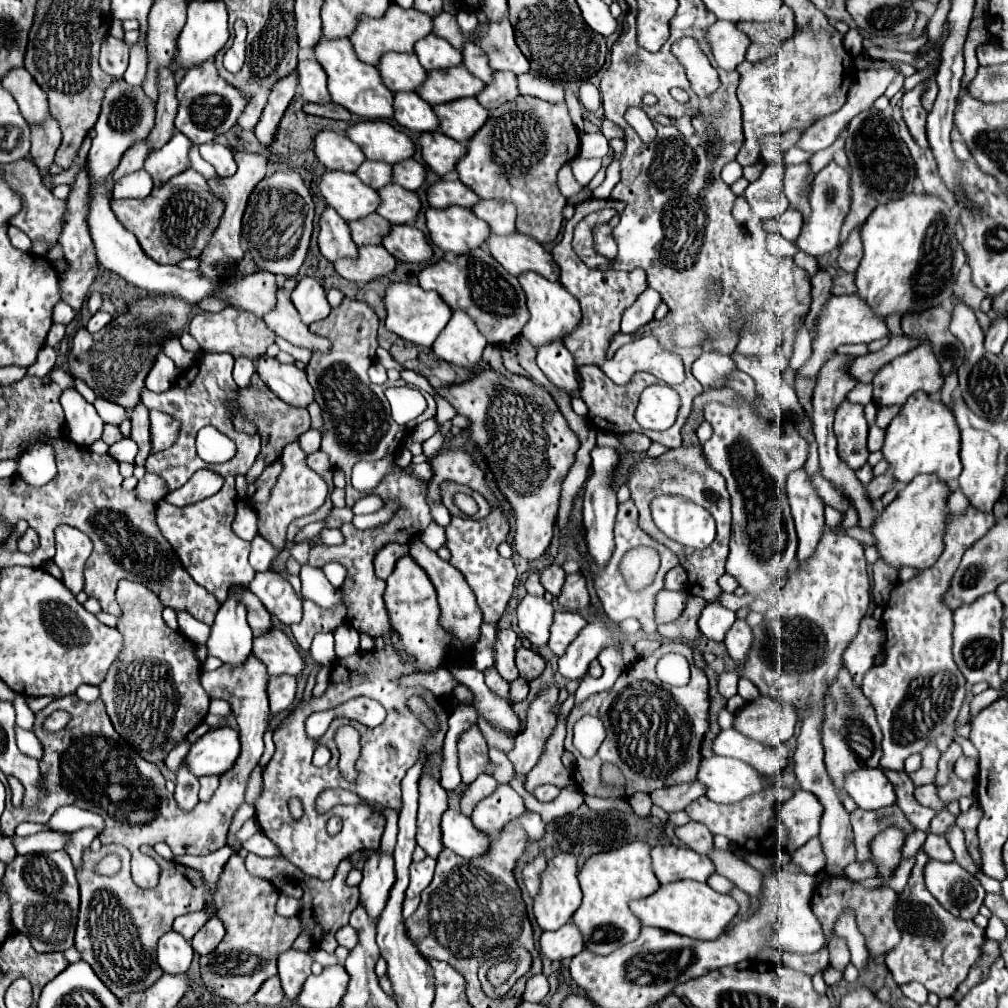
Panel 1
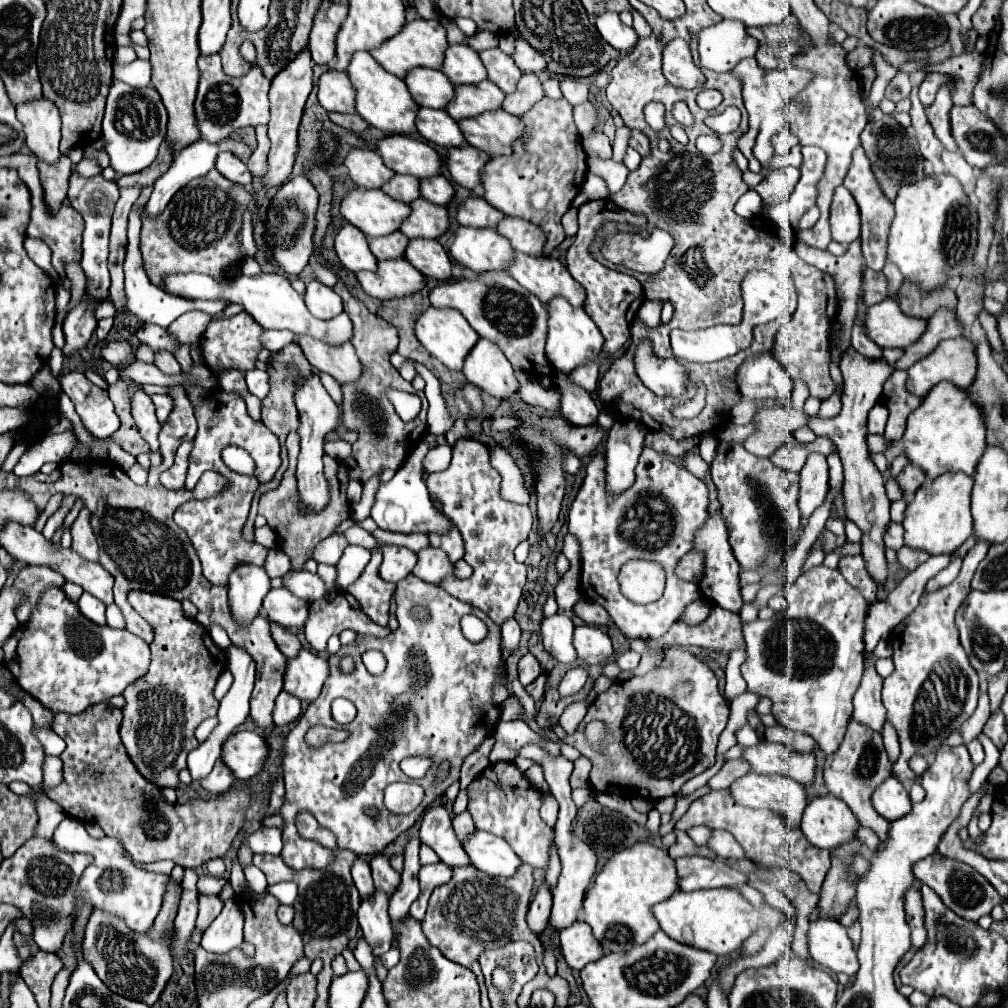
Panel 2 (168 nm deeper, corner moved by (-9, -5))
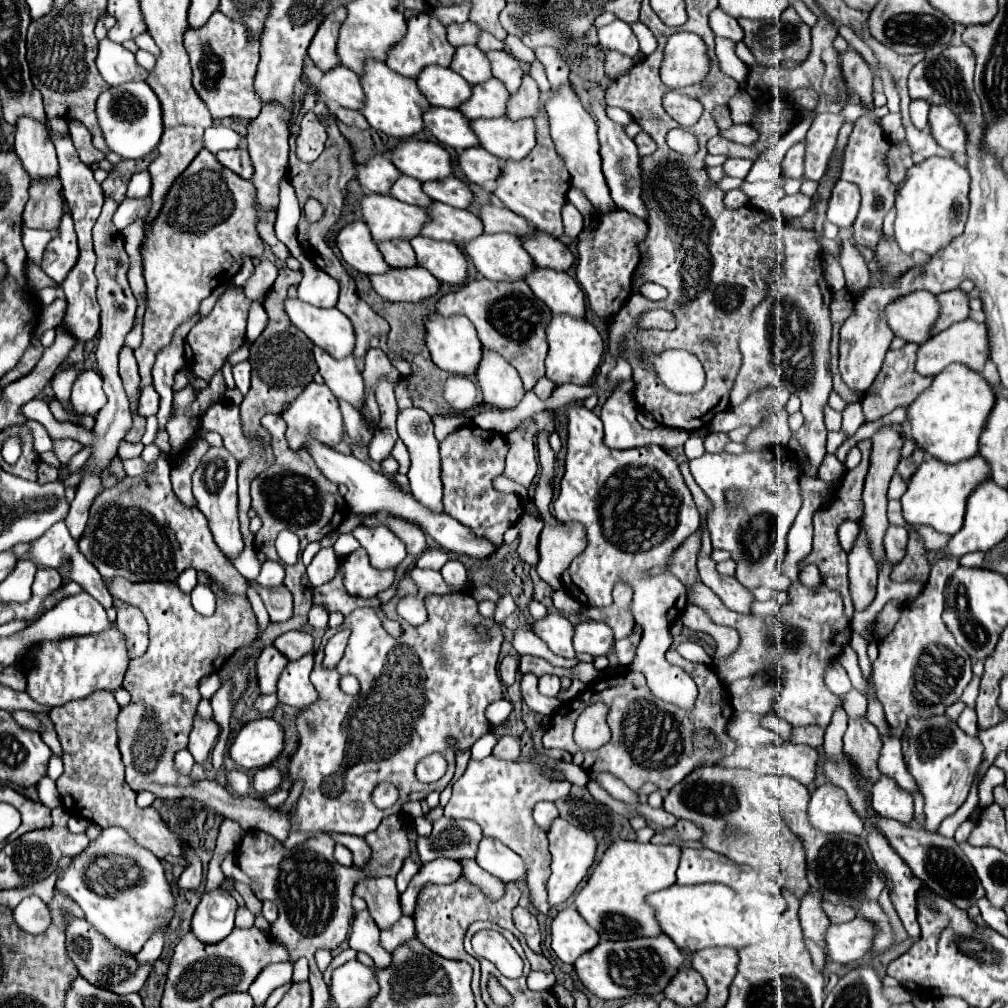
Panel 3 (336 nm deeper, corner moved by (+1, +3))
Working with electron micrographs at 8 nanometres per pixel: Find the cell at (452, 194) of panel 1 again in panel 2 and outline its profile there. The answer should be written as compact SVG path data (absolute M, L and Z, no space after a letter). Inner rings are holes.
M469 196L465 202L457 206L457 222L463 226L495 228L495 224L501 218L503 218L503 212L499 212L479 196Z

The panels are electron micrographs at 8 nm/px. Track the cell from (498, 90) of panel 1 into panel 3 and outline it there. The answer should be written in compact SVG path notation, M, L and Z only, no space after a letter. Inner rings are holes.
M525 74L525 80L519 88L517 94L511 96L509 100L509 112L507 112L507 118L511 120L521 120L521 118L533 118L539 114L539 88L537 88L537 82Z

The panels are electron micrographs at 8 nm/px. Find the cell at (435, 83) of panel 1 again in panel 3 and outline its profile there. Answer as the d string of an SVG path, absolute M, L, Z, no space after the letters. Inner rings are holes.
M497 78L487 80L485 84L473 86L473 96L469 102L461 104L461 112L469 120L477 118L501 118L507 114L507 102L509 102L509 92L505 84Z

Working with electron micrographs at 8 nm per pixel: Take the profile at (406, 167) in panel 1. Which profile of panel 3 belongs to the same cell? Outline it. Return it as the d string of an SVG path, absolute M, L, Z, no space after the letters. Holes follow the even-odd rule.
M451 176L449 180L437 180L437 182L425 182L423 184L423 190L437 202L445 202L449 206L455 206L455 208L469 208L473 202L475 202L475 196L473 192L469 190L469 186Z

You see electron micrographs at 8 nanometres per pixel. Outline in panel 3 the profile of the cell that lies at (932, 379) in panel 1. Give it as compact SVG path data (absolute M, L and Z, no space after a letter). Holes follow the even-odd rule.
M971 318L957 322L953 326L949 326L947 330L939 332L937 336L929 338L925 344L921 344L919 348L919 356L917 356L917 372L921 372L923 376L935 376L939 374L943 368L947 368L953 362L961 362L967 364L969 368L981 372L985 368L985 362L989 358L989 334L987 334L987 324L985 322L975 322Z

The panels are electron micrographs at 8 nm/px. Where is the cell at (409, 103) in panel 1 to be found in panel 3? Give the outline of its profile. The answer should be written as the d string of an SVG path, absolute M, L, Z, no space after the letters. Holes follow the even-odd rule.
M431 108L423 116L425 128L431 130L431 134L445 146L451 146L455 150L473 148L479 144L477 134L471 128L471 120L461 116L457 110L449 108Z

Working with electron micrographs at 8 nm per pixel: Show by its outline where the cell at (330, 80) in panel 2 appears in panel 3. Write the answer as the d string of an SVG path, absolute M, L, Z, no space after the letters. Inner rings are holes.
M345 66L325 72L317 90L325 100L335 102L343 108L361 110L365 104L365 92L359 76Z

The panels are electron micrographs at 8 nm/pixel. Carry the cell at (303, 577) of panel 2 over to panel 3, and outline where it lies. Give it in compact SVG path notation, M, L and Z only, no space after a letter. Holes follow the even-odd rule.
M263 562L261 566L261 572L257 576L257 584L263 586L263 588L273 588L273 586L281 586L283 584L283 578L285 578L285 570L279 562Z

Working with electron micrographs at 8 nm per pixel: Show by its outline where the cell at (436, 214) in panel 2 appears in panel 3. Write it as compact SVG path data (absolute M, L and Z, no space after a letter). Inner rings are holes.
M435 202L433 208L429 208L429 214L433 216L433 220L425 224L425 228L421 230L421 236L463 244L465 240L469 242L483 234L481 218L469 210Z

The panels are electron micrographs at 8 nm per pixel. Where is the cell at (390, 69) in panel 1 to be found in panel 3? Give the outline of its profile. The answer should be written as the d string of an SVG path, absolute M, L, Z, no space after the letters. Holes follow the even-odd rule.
M425 68L417 78L417 86L431 106L459 108L471 98L471 86L451 68Z

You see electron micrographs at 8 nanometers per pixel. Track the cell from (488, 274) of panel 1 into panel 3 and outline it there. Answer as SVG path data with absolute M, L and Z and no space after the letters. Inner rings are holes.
M481 278L471 280L455 292L445 294L437 302L437 312L441 316L467 316L479 334L483 348L499 352L515 370L519 372L525 390L531 390L539 378L545 376L545 356L547 356L547 326L551 320L549 308L535 300L535 294L525 282L517 284L497 284L493 280Z

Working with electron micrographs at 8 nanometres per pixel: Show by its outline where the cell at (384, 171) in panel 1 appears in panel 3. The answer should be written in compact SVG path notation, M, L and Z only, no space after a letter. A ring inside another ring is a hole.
M401 176L401 178L393 184L391 196L395 196L395 198L401 200L401 202L415 204L415 206L421 206L421 208L429 208L429 206L433 204L433 198L425 196L423 184L421 184L419 180L409 178L409 176Z

